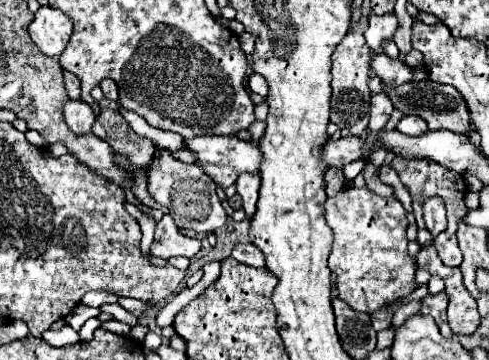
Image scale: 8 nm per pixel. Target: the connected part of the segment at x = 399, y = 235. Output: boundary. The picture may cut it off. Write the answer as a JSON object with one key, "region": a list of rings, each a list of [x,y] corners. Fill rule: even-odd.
{"region":[[[349,187],[325,201],[325,213],[335,233],[329,269],[337,275],[339,299],[355,311],[373,313],[417,289],[417,263],[407,253],[407,211],[395,197],[381,197],[367,187]]]}

